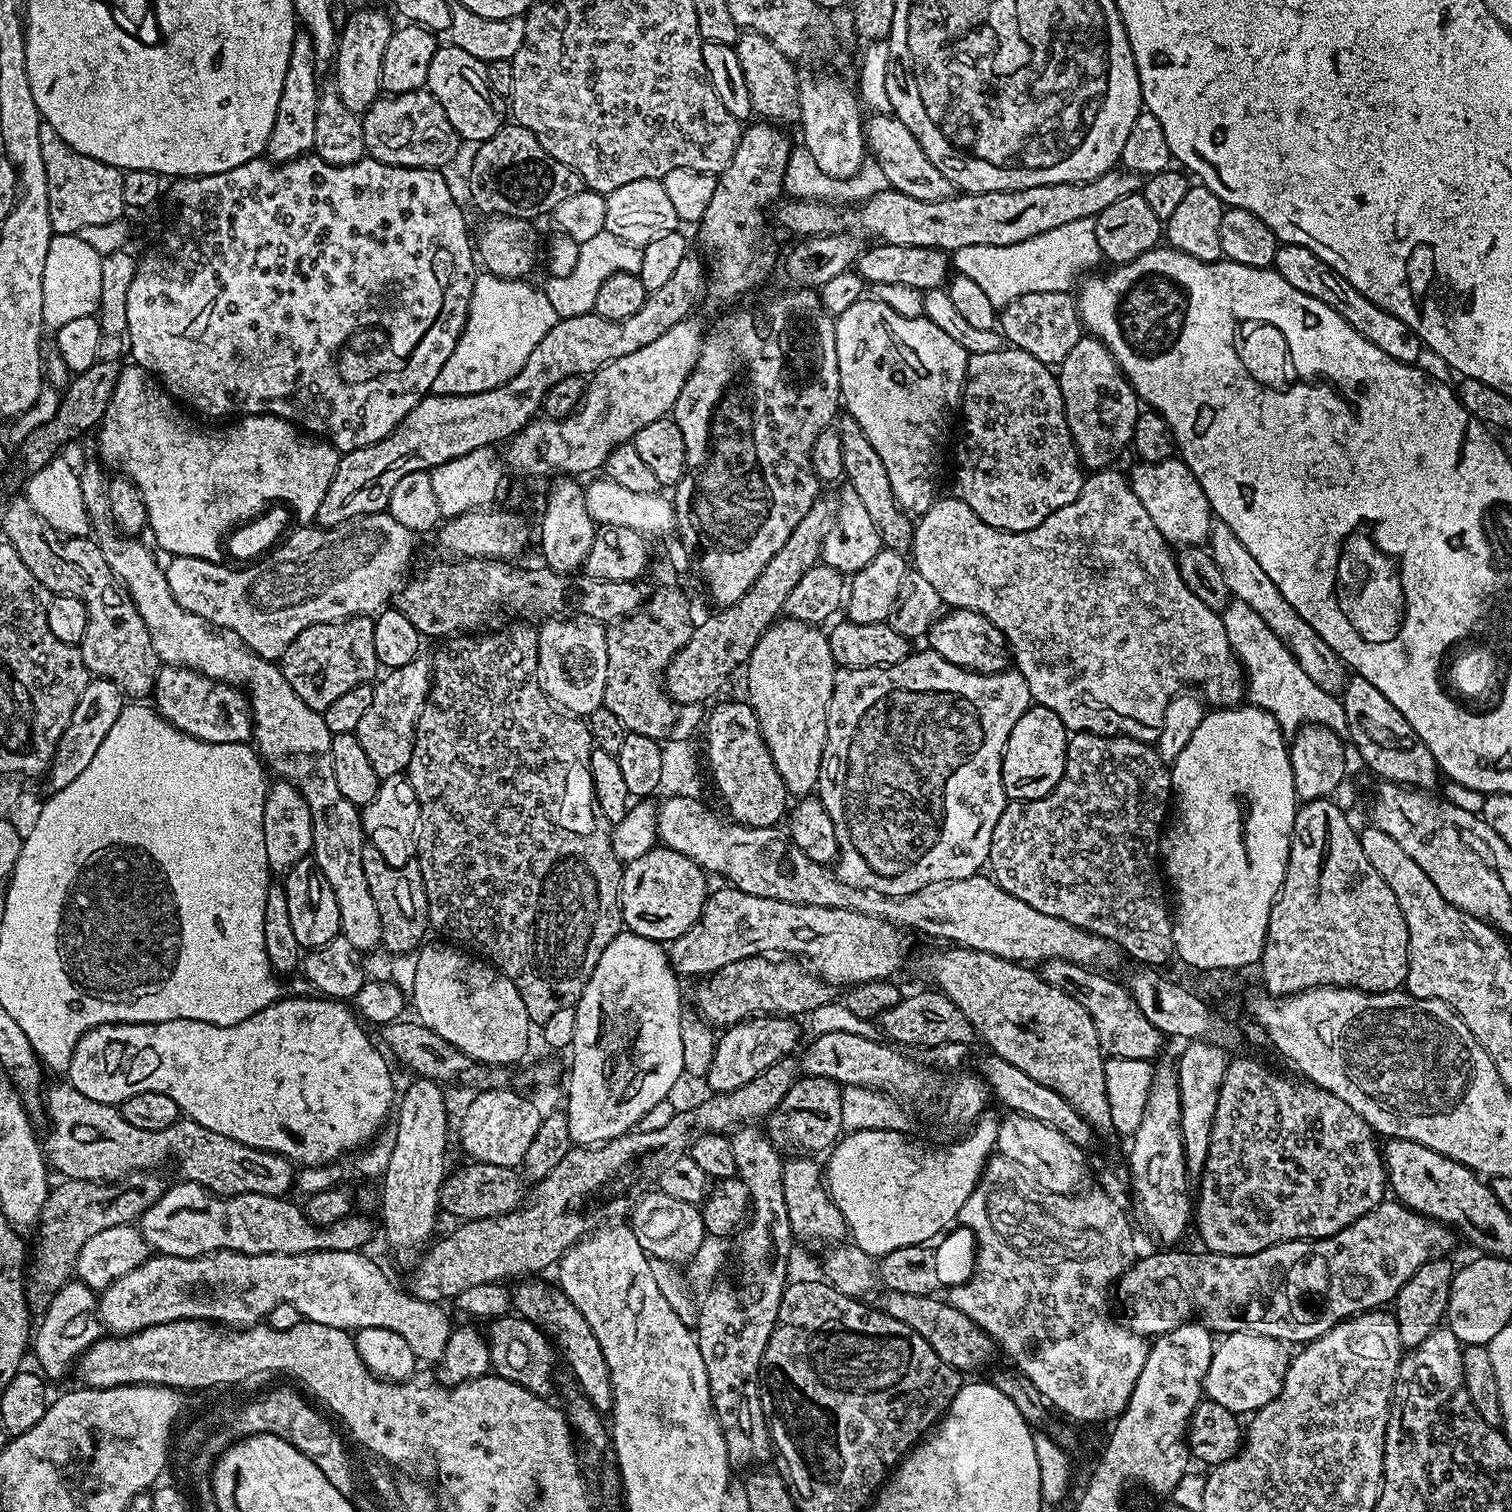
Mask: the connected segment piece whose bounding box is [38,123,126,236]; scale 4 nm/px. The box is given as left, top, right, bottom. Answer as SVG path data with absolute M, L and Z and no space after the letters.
M41 123L38 135L42 142L42 163L46 166L46 186L50 190L50 226L55 235L74 236L84 226L114 222L125 215L121 169L78 154L78 150L58 138L49 124Z

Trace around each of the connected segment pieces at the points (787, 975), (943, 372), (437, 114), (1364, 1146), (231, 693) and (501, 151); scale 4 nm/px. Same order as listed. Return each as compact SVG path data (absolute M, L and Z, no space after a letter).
M751 956L722 966L697 983L700 985L696 988L695 1015L708 1025L727 1030L733 1024L753 1016L800 1018L818 1006L833 1003L833 985L821 980L819 975L813 974L807 967L799 968L796 964L799 963L788 958Z
M862 298L858 302L854 302L854 306L850 306L850 310L842 310L838 313L835 317L838 374L840 375L843 407L846 409L847 415L854 417L858 426L862 426L866 438L870 438L870 446L874 446L874 450L878 450L878 458L882 458L882 462L886 466L886 478L890 478L890 490L894 490L896 504L903 512L919 518L924 515L926 510L930 510L932 503L938 499L936 487L940 484L940 471L944 468L944 451L947 450L948 439L952 436L952 419L955 416L957 419L958 409L962 404L964 378L968 374L970 353L962 346L958 346L958 342L954 342L954 338L950 338L950 334L942 334L942 330L938 330L938 326L934 326L934 322L925 320L923 315L903 316L900 311L899 307L886 306L886 302Z
M427 90L407 92L397 96L381 95L380 99L375 100L362 114L360 125L364 131L364 147L367 155L373 160L390 166L444 170L455 158L456 151L462 147L460 135L456 133L454 126L450 126L450 118L446 118L446 110L442 110L438 98L434 98Z
M1229 1059L1226 1078L1218 1094L1218 1110L1214 1110L1214 1130L1210 1134L1210 1154L1206 1158L1203 1176L1199 1177L1200 1197L1194 1200L1194 1228L1200 1231L1200 1240L1209 1252L1217 1252L1223 1256L1245 1256L1258 1254L1258 1250L1266 1250L1275 1244L1290 1242L1291 1240L1321 1240L1333 1236L1338 1230L1350 1226L1362 1214L1374 1210L1386 1196L1386 1169L1381 1145L1376 1145L1377 1137L1372 1128L1342 1098L1334 1098L1317 1084L1303 1078L1287 1080L1276 1072L1271 1072L1264 1064L1256 1060Z
M165 664L156 673L155 700L154 708L167 724L172 724L178 731L194 737L201 744L247 744L253 739L250 701L237 685L211 680L209 676L203 676L201 672L189 668Z
M515 122L505 123L503 128L489 140L479 141L476 153L472 156L472 165L468 168L468 192L480 212L486 212L489 217L513 216L514 218L535 221L536 216L555 213L556 208L567 196L581 191L582 181L577 172L572 172L570 166L558 162L538 142L538 138L530 130Z

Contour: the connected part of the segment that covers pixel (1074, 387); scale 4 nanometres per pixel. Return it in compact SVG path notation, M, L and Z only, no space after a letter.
M1091 334L1081 335L1078 346L1066 354L1058 366L1062 390L1064 417L1072 435L1072 443L1080 456L1080 463L1088 470L1104 470L1123 448L1132 442L1134 422L1142 411L1141 401L1131 382L1117 366L1114 354L1102 341Z

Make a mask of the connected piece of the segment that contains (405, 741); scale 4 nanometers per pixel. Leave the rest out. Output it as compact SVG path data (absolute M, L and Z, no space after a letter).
M418 658L406 666L391 669L385 676L388 677L373 687L374 702L370 702L355 730L358 742L362 742L362 750L366 750L370 766L374 766L374 774L381 778L401 775L408 767L410 754L414 750L416 723L424 703L428 701L428 689L432 686L432 666L427 659Z

